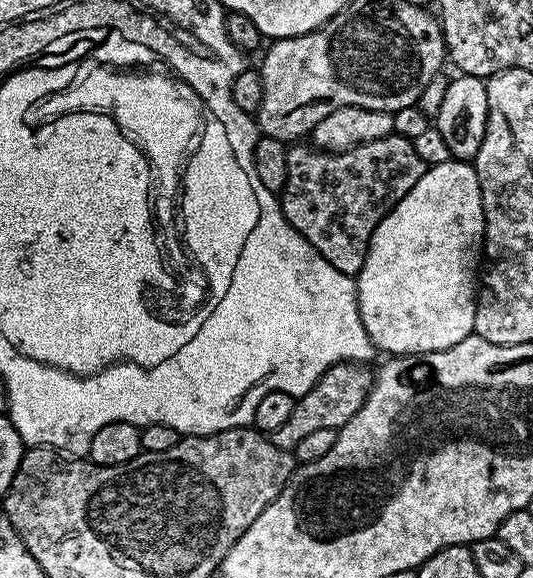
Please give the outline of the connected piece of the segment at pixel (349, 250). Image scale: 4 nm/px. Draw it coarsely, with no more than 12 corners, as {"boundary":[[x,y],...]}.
{"boundary":[[396,134],[286,149],[284,217],[356,277],[428,170]]}

